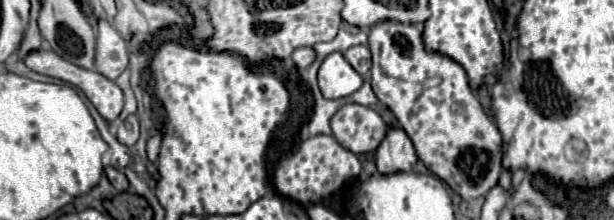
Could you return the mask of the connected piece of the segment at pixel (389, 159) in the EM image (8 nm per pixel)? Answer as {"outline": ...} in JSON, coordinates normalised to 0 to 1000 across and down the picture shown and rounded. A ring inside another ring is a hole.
{"outline":[[[632,582],[625,636],[612,682],[612,755],[619,791],[671,773],[678,736],[681,709],[664,609],[655,582]]]}

